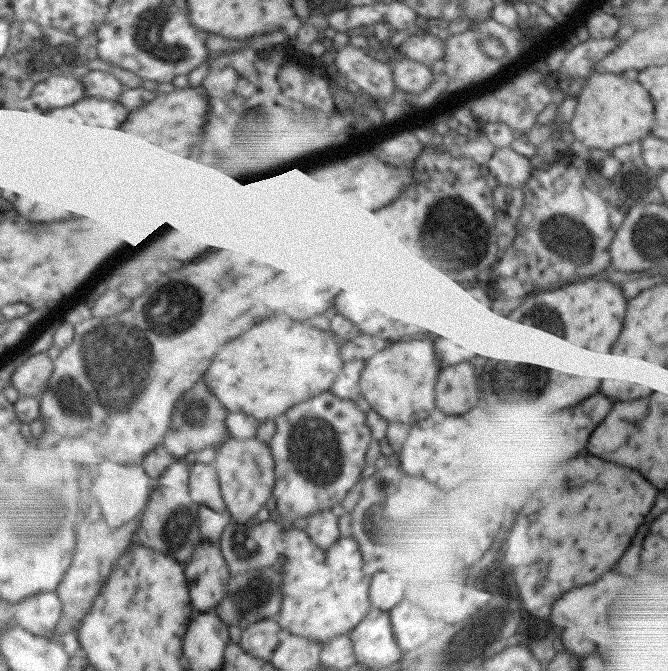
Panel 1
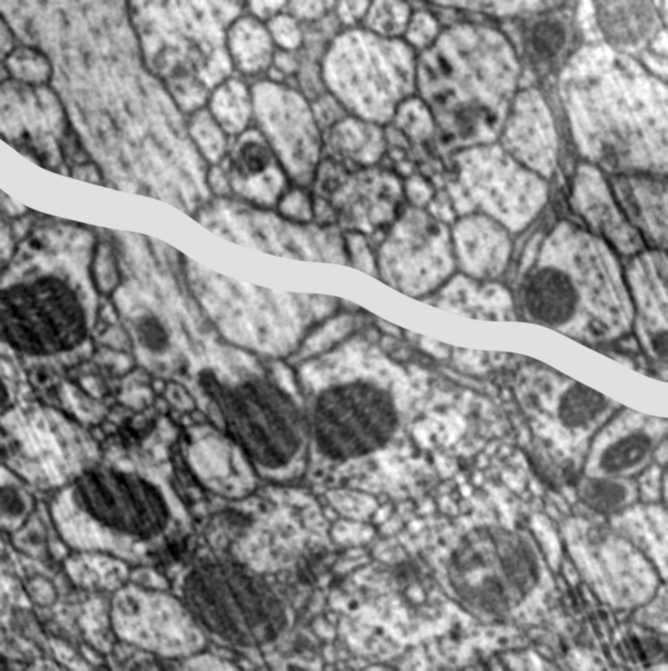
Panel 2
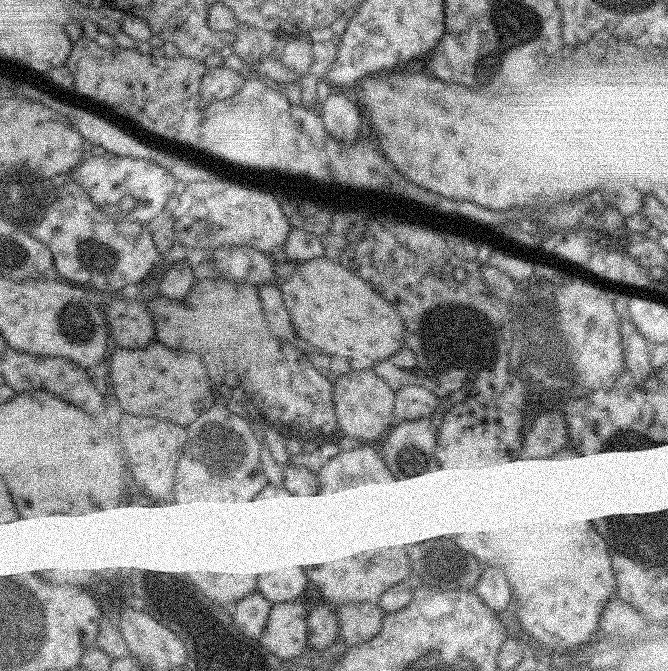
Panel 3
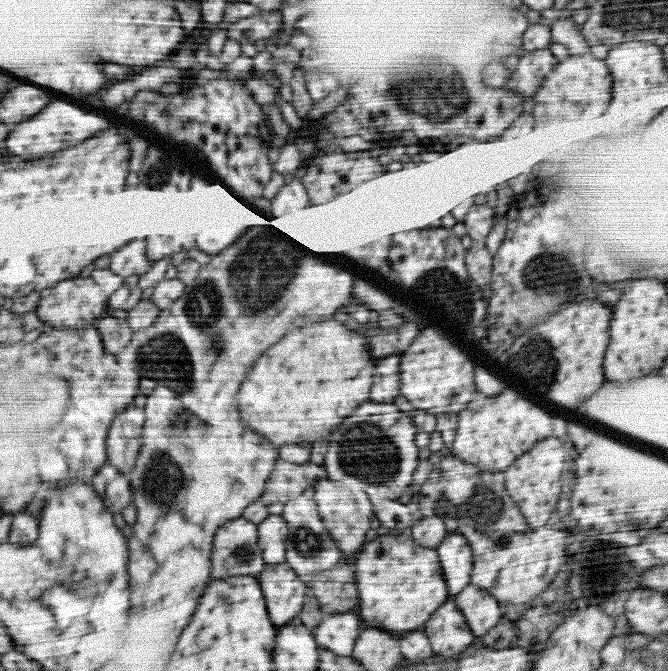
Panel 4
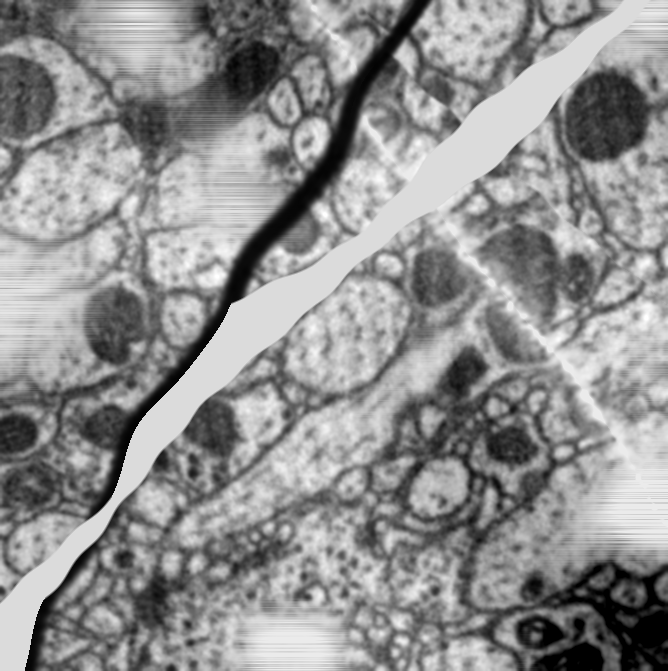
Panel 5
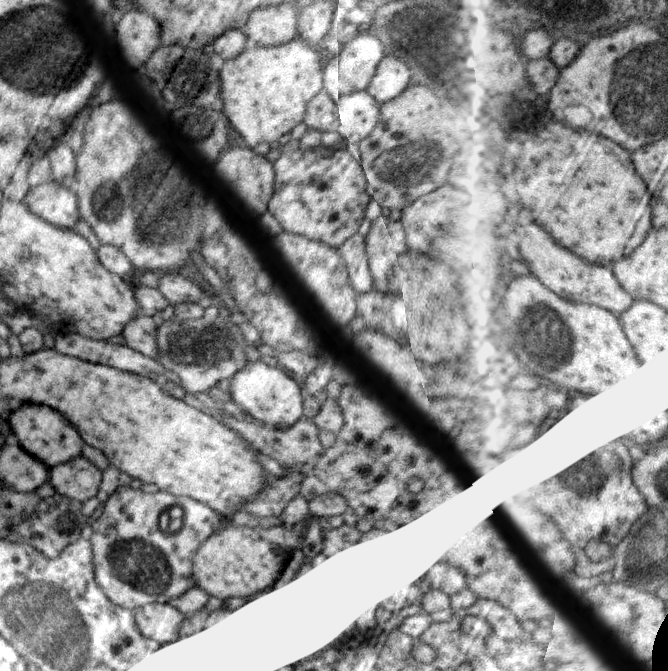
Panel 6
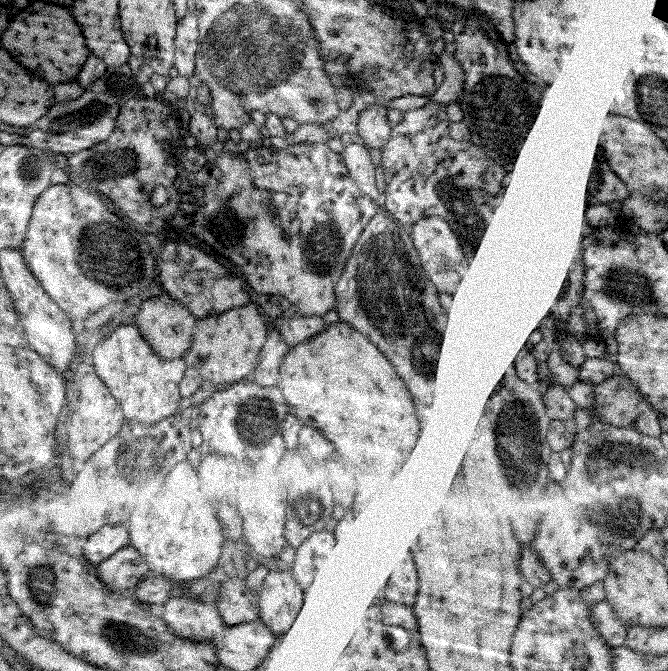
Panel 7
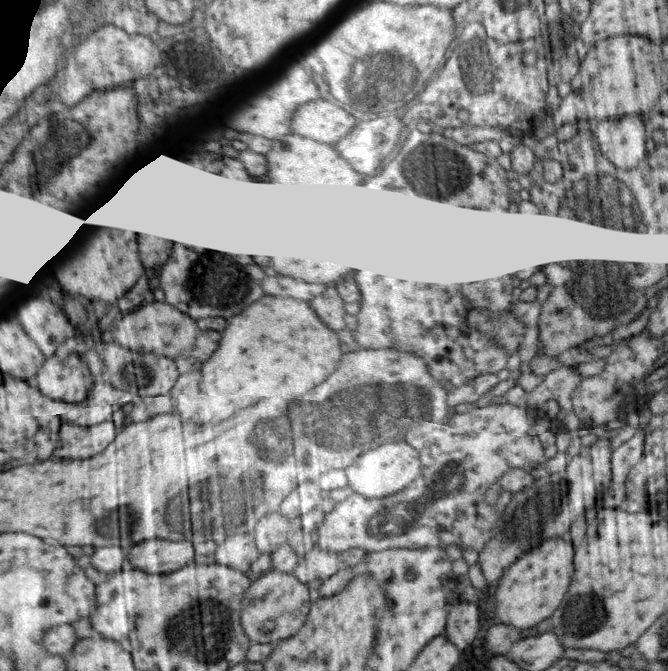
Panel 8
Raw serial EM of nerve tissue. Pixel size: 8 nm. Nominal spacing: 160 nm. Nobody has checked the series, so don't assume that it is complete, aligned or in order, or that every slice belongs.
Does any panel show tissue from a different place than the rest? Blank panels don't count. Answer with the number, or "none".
none

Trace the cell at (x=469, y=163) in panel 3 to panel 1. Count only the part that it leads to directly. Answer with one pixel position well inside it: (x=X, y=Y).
(x=27, y=264)

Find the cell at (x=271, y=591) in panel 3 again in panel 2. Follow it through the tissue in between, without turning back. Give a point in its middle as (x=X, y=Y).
(x=410, y=116)

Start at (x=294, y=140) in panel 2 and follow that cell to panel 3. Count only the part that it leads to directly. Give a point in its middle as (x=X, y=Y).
(x=366, y=403)

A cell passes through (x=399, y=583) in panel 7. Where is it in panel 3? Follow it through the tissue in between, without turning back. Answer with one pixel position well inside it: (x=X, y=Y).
(x=550, y=433)

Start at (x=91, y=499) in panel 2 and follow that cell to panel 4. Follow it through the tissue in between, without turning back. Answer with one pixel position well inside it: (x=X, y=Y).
(x=65, y=122)

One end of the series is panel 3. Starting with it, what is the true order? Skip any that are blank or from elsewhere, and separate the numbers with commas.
3, 6, 5, 1, 4, 8, 7, 2

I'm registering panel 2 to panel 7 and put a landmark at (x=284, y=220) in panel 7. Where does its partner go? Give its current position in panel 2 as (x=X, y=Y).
(x=414, y=426)

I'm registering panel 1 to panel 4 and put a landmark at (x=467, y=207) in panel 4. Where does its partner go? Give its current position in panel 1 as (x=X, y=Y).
(x=494, y=150)

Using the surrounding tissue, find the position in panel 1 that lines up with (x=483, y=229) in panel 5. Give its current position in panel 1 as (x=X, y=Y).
(x=142, y=425)

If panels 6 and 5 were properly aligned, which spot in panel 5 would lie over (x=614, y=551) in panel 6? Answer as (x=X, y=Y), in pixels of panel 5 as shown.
(x=66, y=487)

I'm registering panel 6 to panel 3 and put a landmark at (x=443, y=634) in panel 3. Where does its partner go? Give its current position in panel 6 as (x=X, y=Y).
(x=183, y=5)

